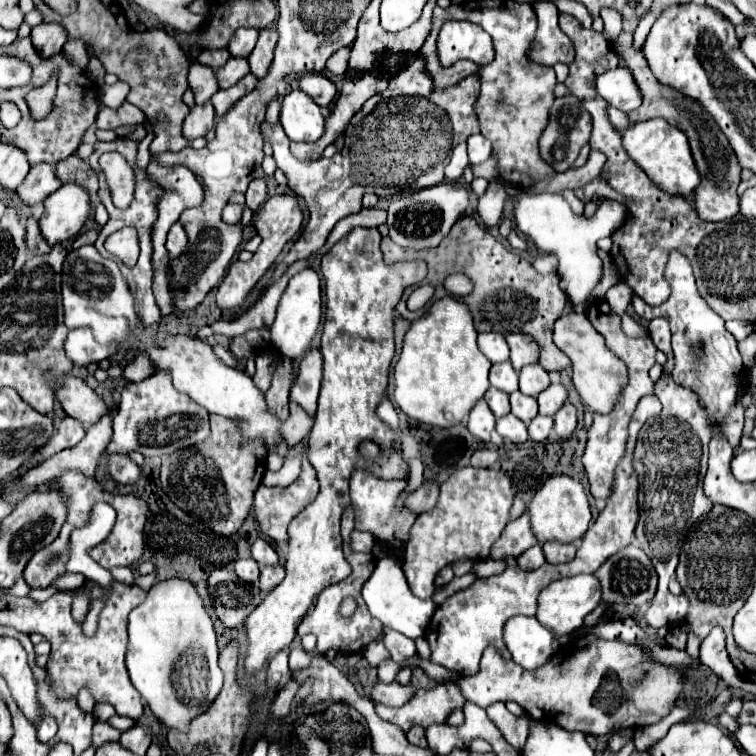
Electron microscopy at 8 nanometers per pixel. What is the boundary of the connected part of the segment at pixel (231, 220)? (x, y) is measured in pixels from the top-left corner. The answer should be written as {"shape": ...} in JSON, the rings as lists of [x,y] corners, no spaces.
{"shape":[[[226,204],[224,212],[222,212],[222,220],[228,224],[238,224],[242,218],[242,210],[244,210],[244,206],[240,206],[240,204]]]}

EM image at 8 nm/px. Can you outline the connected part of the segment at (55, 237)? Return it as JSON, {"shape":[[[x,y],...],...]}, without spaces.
{"shape":[[[68,182],[68,184],[58,188],[54,194],[50,194],[44,200],[44,214],[40,216],[42,236],[48,240],[50,246],[62,242],[62,240],[70,240],[76,234],[80,234],[80,230],[84,228],[88,216],[90,216],[90,198],[88,198],[88,192],[84,190],[84,186],[76,186],[74,182]]]}

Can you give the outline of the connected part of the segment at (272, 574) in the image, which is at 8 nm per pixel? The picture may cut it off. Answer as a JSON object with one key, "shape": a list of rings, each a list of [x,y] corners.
{"shape":[[[276,564],[276,566],[262,566],[262,574],[259,577],[259,589],[266,596],[270,590],[284,578],[284,566]]]}

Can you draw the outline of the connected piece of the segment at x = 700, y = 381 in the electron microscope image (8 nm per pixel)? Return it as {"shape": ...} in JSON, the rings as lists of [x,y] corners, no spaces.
{"shape":[[[672,252],[664,276],[672,286],[670,298],[660,306],[648,306],[642,298],[632,296],[634,312],[642,320],[648,320],[648,322],[658,316],[666,318],[670,322],[672,350],[674,350],[674,360],[676,360],[672,378],[676,384],[694,390],[698,394],[700,404],[704,406],[710,422],[720,426],[720,416],[726,418],[726,414],[736,404],[738,376],[740,376],[740,370],[744,368],[742,358],[736,348],[736,338],[724,328],[724,320],[714,310],[710,310],[710,306],[698,294],[692,266],[686,256],[682,256],[680,252]]]}

